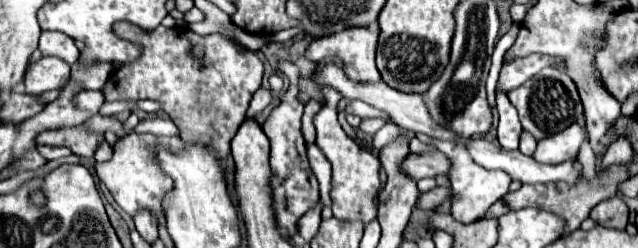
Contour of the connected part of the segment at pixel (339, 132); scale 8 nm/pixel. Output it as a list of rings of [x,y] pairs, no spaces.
[[[320,86],[322,94],[324,94],[324,106],[322,110],[316,114],[314,124],[316,124],[316,146],[324,152],[324,156],[328,158],[328,162],[332,164],[332,190],[330,190],[330,198],[332,198],[332,212],[336,218],[344,218],[344,220],[362,220],[364,224],[370,222],[372,218],[376,218],[376,206],[374,206],[374,196],[382,184],[380,178],[380,160],[364,150],[360,144],[356,144],[354,140],[350,140],[342,126],[338,124],[338,116],[336,116],[336,104],[342,98],[336,90],[328,88],[328,86]]]

